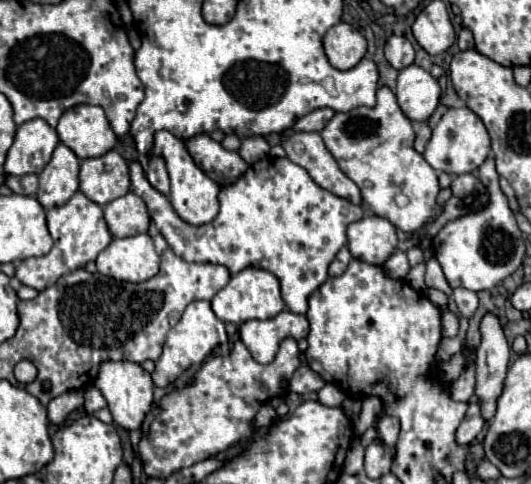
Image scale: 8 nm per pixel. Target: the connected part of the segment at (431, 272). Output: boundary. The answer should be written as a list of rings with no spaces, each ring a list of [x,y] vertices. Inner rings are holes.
[[[432,258],[426,266],[426,286],[442,290],[448,298],[452,296],[452,288],[450,288],[450,284],[448,284],[448,280],[446,280],[446,276],[444,276],[444,272],[442,272],[436,258]]]

